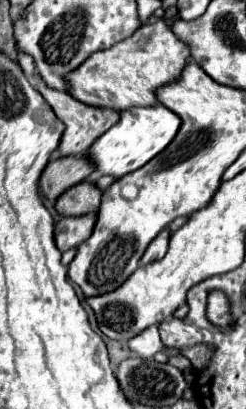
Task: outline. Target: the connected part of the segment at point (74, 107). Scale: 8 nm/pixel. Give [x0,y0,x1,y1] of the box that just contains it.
[34,73,120,157]

